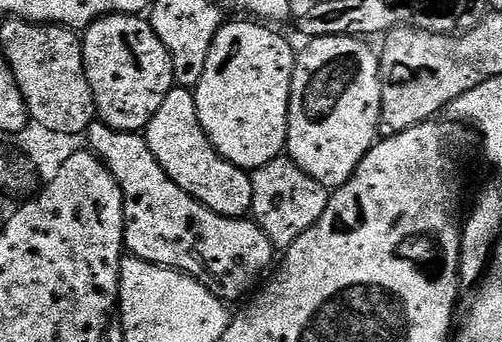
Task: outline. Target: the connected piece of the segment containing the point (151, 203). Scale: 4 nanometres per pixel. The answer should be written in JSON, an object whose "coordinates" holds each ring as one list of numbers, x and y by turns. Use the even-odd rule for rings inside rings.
{"coordinates":[[96,123,87,129,85,140,91,144,90,152,106,165,121,187,123,243,130,256,187,273,224,303,241,300,260,284,259,276,272,268,277,250,254,220,217,215,217,211,181,191,149,151,142,132,126,133]]}

